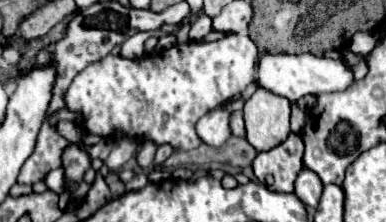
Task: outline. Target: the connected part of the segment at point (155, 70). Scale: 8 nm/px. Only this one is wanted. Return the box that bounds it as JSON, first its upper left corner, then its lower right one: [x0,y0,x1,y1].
[65,33,257,151]

